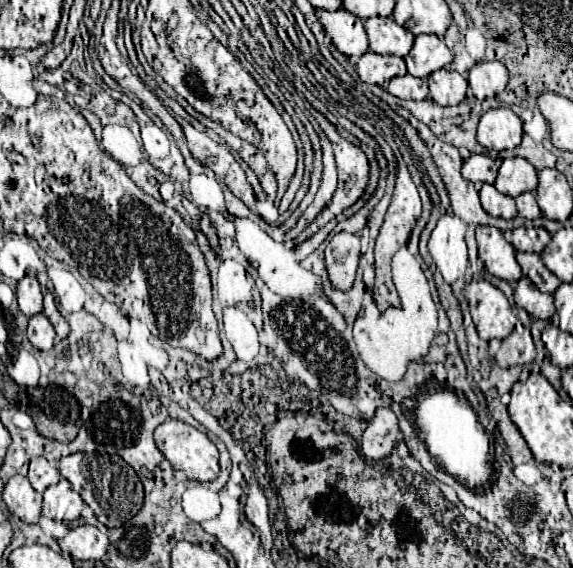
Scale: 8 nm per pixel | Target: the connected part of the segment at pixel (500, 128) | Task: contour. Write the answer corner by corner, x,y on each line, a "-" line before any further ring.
510,108
488,110
480,118
476,138
488,150
514,150
522,140
522,120

